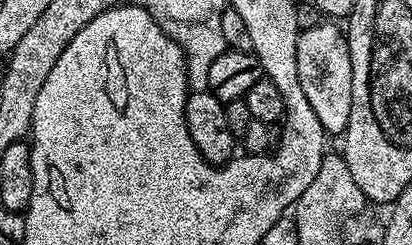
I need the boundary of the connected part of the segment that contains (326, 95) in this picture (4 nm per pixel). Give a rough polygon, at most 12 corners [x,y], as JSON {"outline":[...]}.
{"outline":[[321,22],[298,38],[298,82],[325,133],[350,122],[347,35]]}

